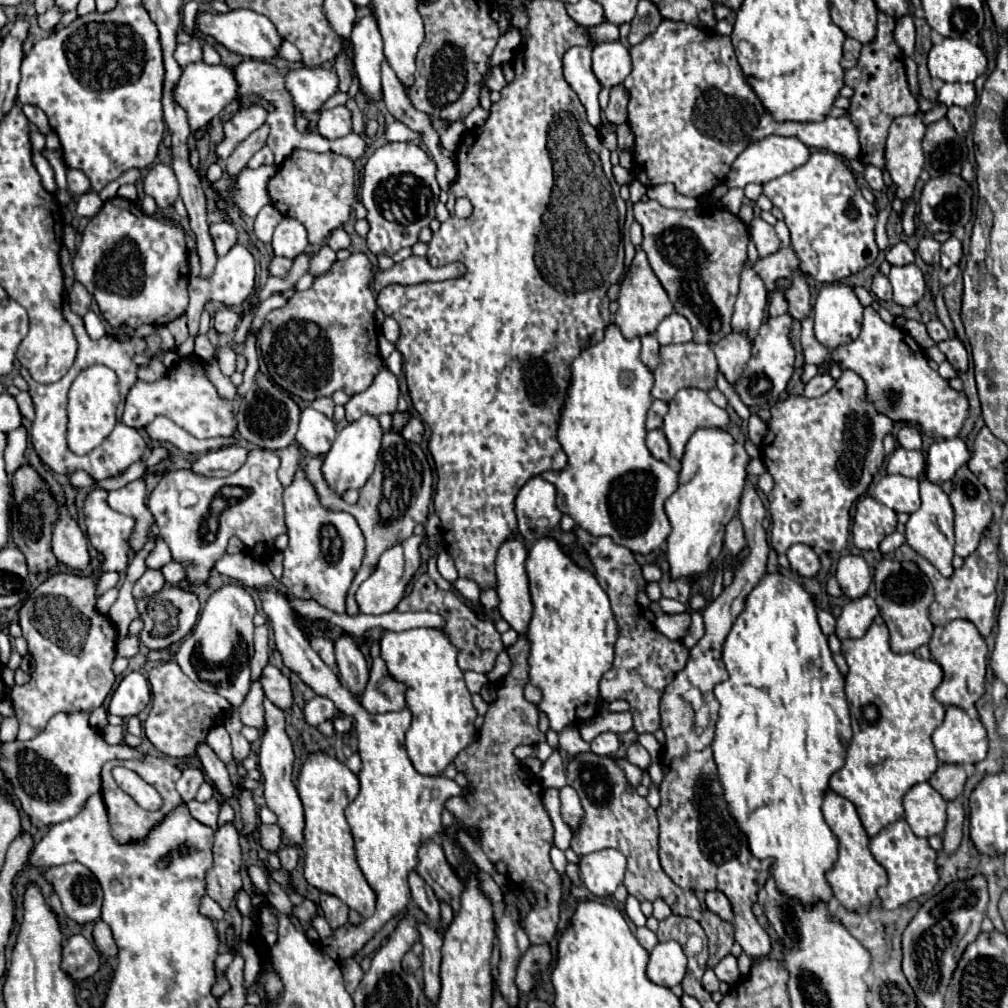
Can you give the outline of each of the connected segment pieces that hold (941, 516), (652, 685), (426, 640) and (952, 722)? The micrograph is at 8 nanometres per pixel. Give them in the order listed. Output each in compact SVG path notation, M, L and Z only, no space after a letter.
M926 477L920 479L920 497L922 507L914 511L906 523L906 539L908 545L926 557L944 577L952 575L952 557L954 557L954 511L950 505L950 497L944 493L944 489Z
M576 527L574 533L594 563L596 579L608 593L614 617L620 627L620 637L614 645L614 665L600 679L598 699L602 705L610 705L616 699L628 701L630 713L634 715L634 731L654 733L660 727L660 697L674 675L684 669L688 661L688 649L682 645L682 641L670 641L666 635L658 633L652 623L640 617L642 611L636 603L636 593L646 587L646 581L642 577L642 567L634 559L634 553L622 545L616 545L610 537L592 537L580 527Z
M426 627L402 632L387 630L380 639L380 649L390 677L406 685L406 707L412 711L412 725L406 733L408 757L418 773L438 775L478 735L474 727L478 711L470 701L464 673L456 663L458 649L442 629Z
M946 707L944 723L932 733L936 755L942 763L978 763L986 757L988 739L980 719L970 719L960 707Z

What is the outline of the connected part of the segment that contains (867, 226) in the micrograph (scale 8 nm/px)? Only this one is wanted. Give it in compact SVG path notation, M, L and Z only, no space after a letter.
M814 151L806 165L768 181L764 195L784 213L784 223L790 229L792 247L802 261L802 271L816 281L842 281L874 263L878 255L874 241L876 209L862 197L852 171L840 157Z

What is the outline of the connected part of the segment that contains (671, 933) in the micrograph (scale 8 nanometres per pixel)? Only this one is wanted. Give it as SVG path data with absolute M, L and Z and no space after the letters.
M670 915L668 919L660 921L660 929L658 929L658 939L660 941L678 941L680 945L686 943L688 935L700 935L704 941L706 941L706 935L704 935L704 929L700 927L700 923L696 923L694 919L686 919L686 917L678 917L678 915Z

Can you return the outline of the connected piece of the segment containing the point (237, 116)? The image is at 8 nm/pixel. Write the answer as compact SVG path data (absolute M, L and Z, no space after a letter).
M258 105L244 109L244 111L236 111L232 115L232 119L224 125L226 139L224 139L224 143L220 143L216 147L218 157L222 161L226 161L240 141L244 141L250 133L254 133L258 127L262 127L266 123L266 117L268 117L268 113Z

